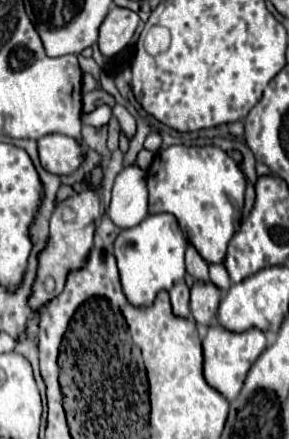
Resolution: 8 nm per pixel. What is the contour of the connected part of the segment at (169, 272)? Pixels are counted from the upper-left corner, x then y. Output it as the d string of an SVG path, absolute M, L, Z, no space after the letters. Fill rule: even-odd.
M153 214L141 224L121 230L115 240L113 254L127 300L137 308L147 308L155 302L161 290L171 290L175 282L181 282L185 276L185 248L187 242L173 214Z

